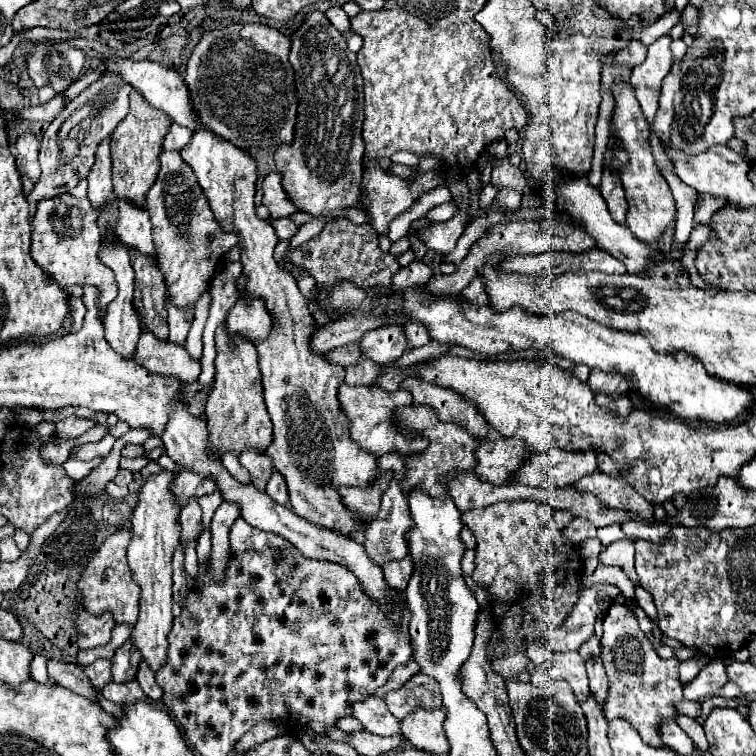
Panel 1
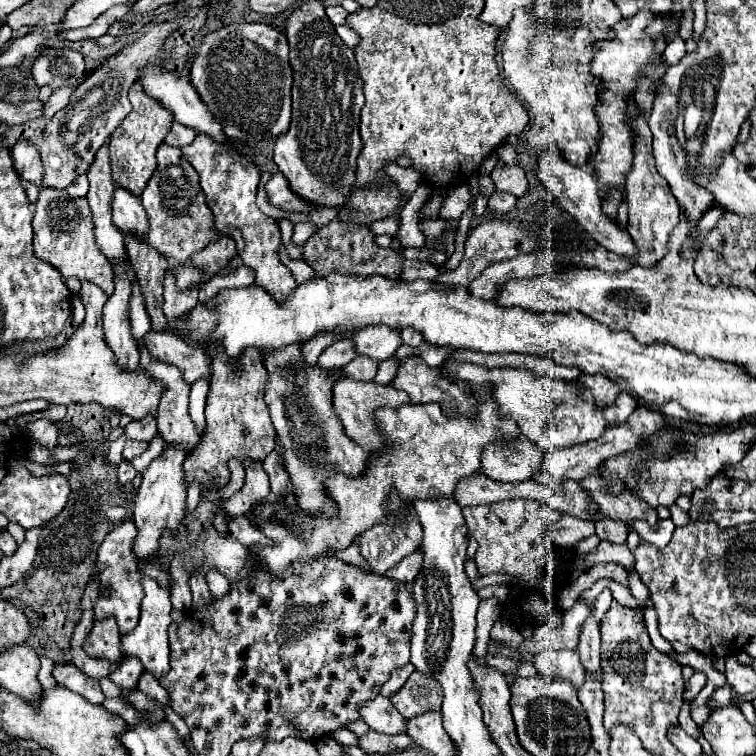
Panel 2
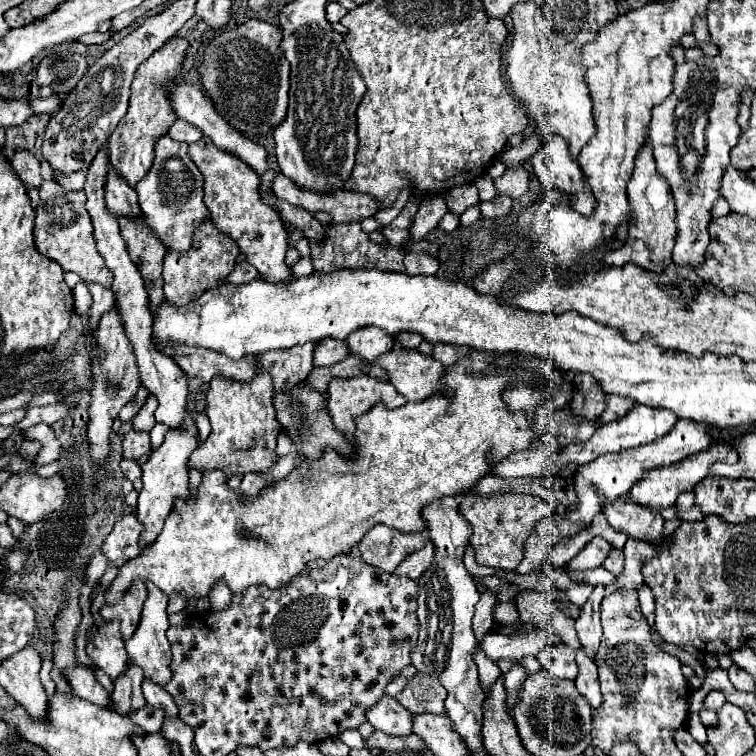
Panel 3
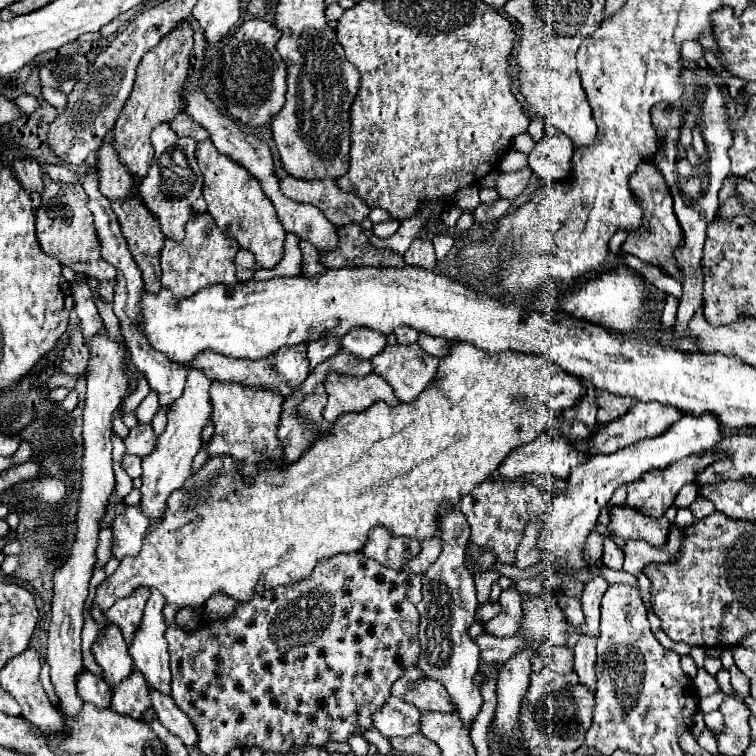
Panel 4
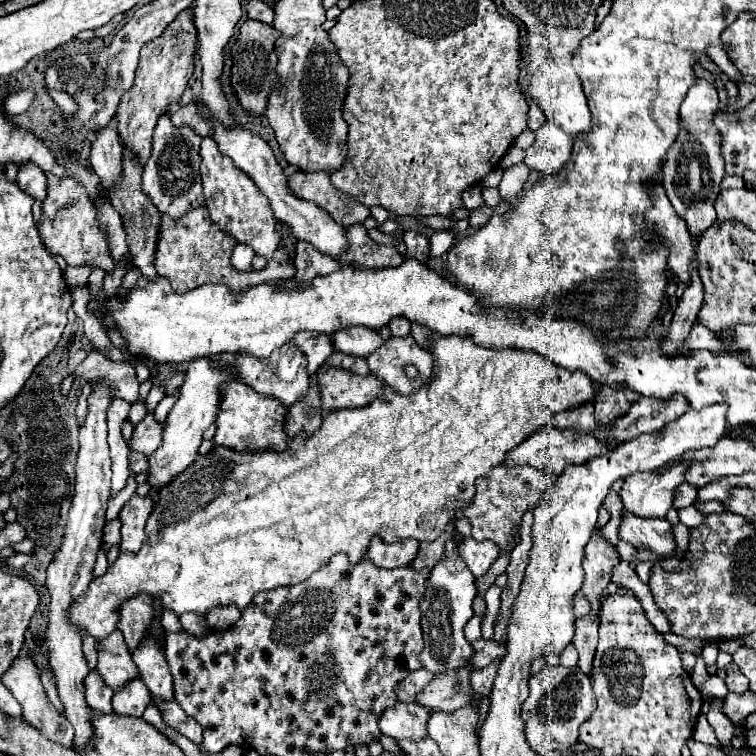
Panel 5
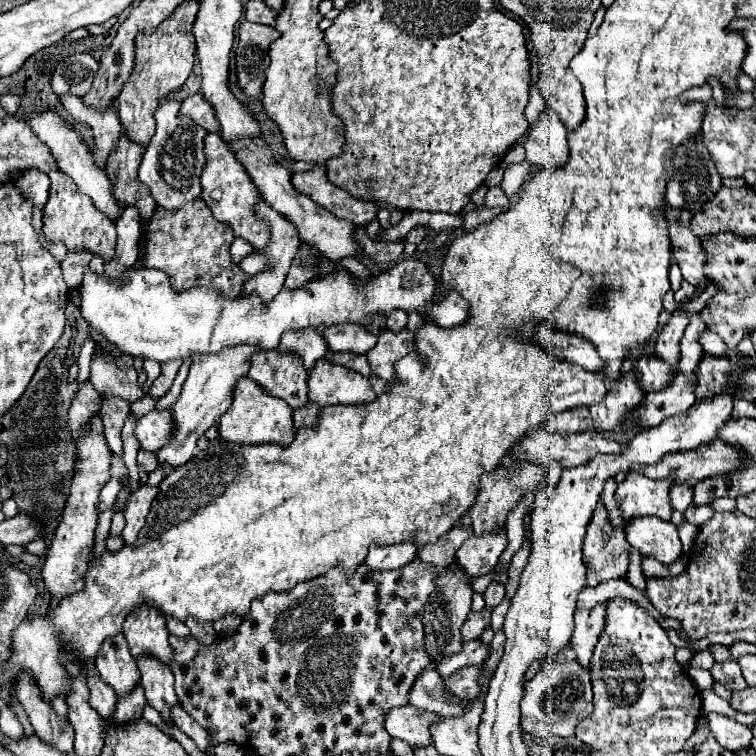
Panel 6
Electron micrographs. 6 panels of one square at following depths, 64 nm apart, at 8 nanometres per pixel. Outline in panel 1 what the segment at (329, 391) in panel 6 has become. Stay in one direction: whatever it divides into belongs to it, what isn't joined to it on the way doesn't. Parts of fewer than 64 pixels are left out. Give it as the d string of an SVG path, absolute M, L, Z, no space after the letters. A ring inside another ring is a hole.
M342 384L338 388L338 402L342 412L348 418L348 432L350 438L364 450L382 456L388 452L400 452L400 454L412 454L412 450L424 450L426 448L426 440L416 436L412 440L406 440L400 430L394 426L392 420L392 410L396 406L410 406L412 404L412 394L408 390L394 390L394 392L386 392L382 390L378 384L372 386L348 386Z

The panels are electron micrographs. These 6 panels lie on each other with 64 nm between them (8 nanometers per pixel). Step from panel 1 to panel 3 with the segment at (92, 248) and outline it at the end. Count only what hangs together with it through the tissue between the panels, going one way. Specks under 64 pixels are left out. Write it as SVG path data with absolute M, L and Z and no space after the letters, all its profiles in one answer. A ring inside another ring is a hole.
M44 180L40 186L40 204L36 206L36 222L34 222L34 242L42 256L56 260L64 272L76 272L84 282L98 282L110 288L110 280L114 278L112 270L106 268L102 256L98 256L96 240L92 234L90 216L84 210L86 194L66 192L58 182Z

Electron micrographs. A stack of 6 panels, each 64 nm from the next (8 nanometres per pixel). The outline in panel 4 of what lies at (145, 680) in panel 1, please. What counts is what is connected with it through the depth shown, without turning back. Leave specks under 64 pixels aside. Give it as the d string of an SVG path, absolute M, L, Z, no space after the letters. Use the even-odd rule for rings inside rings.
M150 690L150 700L152 700L152 708L158 714L160 724L164 728L168 728L172 734L180 736L182 742L186 744L186 748L192 750L198 744L198 730L190 722L190 718L174 704L172 696L166 696L166 694Z

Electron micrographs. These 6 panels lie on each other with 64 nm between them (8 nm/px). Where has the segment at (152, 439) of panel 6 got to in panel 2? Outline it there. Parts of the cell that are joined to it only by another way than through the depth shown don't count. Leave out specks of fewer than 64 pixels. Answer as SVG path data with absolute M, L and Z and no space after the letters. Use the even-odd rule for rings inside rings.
M126 440L126 446L124 446L124 452L122 452L122 456L124 456L126 460L132 460L132 458L140 456L144 450L148 450L148 444L146 444L146 442Z

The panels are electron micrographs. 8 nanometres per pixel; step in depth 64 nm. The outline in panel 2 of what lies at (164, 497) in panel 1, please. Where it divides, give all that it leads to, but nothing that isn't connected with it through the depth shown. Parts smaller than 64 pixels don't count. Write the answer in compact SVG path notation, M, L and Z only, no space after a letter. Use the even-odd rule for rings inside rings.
M168 444L160 458L154 458L150 466L142 472L142 484L134 498L134 522L138 526L138 536L134 540L134 552L138 560L150 558L158 550L158 538L164 528L178 528L186 514L186 480L182 462L186 460L186 448L180 444ZM142 576L142 588L144 588L144 600L142 600L142 608L140 608L140 622L134 628L134 632L130 632L130 636L122 638L122 650L124 654L138 658L144 666L144 670L156 678L162 678L168 674L170 670L170 648L168 648L168 626L170 626L170 612L172 612L172 604L170 604L170 590L168 588L158 588L156 580L150 580L146 576Z

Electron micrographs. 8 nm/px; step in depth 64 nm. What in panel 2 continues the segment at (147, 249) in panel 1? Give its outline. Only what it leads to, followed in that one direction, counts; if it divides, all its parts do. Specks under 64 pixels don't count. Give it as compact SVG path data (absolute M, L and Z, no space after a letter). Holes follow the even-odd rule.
M114 186L112 218L114 218L114 224L122 228L122 232L132 232L138 236L148 234L148 220L140 204L140 198L136 198L130 190L122 186Z

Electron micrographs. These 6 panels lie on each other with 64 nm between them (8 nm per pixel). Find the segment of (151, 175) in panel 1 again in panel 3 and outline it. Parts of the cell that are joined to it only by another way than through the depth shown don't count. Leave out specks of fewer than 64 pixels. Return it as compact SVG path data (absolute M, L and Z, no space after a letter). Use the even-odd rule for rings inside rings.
M174 36L162 48L158 48L150 60L142 62L136 70L132 92L130 92L130 106L126 116L118 122L114 132L110 134L110 164L122 174L130 186L136 186L152 166L154 160L154 142L158 136L166 134L170 124L176 120L176 112L170 102L168 84L180 78L180 70L184 64L186 50L190 42L182 36Z

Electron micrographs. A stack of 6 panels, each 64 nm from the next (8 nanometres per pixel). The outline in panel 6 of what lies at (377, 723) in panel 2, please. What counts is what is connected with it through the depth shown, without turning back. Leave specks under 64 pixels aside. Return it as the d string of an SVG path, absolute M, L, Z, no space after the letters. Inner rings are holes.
M410 704L402 708L394 708L386 714L386 730L392 738L400 738L410 746L426 748L432 744L430 728L434 722L438 722L440 714L418 710Z

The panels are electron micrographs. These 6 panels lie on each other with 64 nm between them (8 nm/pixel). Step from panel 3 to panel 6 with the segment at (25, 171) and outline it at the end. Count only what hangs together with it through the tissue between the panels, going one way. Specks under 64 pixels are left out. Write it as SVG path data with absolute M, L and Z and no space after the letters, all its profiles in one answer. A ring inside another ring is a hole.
M26 172L26 176L18 176L16 188L22 192L24 198L28 198L34 208L44 208L48 202L48 188L50 180L42 172Z

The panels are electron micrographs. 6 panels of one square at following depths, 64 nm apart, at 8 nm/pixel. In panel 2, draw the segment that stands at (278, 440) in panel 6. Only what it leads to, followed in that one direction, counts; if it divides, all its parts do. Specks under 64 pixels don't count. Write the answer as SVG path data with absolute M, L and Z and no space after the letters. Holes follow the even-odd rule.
M246 352L246 356L240 356L240 362L244 366L244 372L236 374L230 372L230 366L224 360L212 360L210 392L206 400L206 432L198 448L194 448L194 452L190 452L184 460L186 482L200 480L206 488L216 478L216 484L226 486L230 480L228 462L232 458L240 462L264 462L264 458L276 448L274 424L264 402L268 370L262 362L260 352Z

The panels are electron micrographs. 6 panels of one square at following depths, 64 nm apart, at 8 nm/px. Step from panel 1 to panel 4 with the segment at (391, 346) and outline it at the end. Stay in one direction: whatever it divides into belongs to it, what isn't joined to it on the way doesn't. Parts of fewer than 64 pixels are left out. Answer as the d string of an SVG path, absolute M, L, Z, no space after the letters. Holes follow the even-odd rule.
M352 328L346 336L342 336L340 342L342 342L342 350L352 352L362 360L370 360L386 346L386 336L370 328Z

